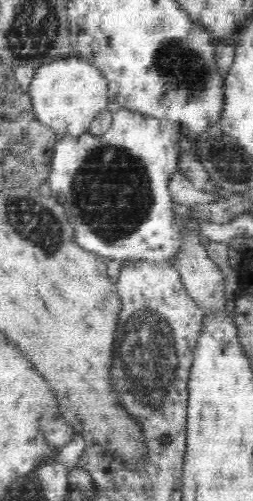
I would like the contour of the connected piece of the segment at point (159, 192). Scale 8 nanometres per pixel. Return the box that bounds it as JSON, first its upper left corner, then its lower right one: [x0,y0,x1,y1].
[47,108,190,263]

